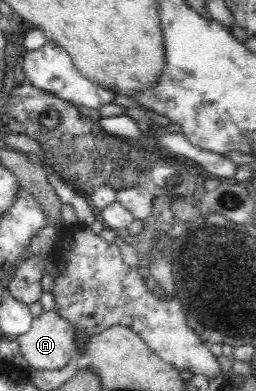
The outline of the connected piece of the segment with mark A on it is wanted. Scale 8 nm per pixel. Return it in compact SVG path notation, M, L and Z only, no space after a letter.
M54 312L34 318L31 328L18 336L20 354L33 370L54 371L67 367L74 353L75 327Z

